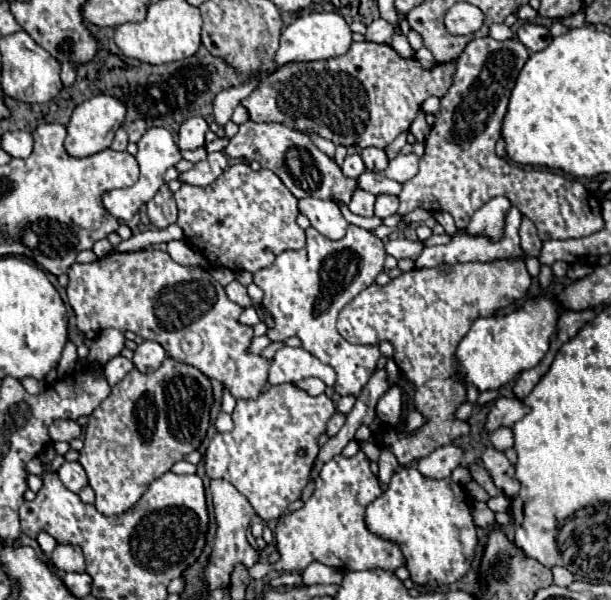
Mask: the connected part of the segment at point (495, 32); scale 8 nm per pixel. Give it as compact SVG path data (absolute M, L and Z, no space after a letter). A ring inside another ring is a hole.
M491 24L489 26L489 36L495 38L495 40L509 40L509 38L513 38L513 32L505 24Z

